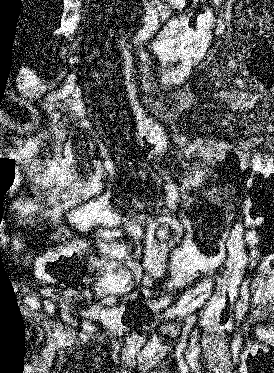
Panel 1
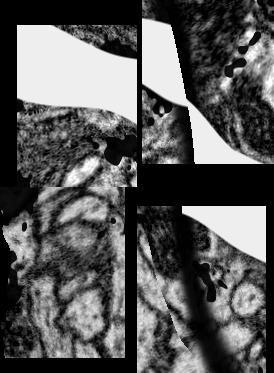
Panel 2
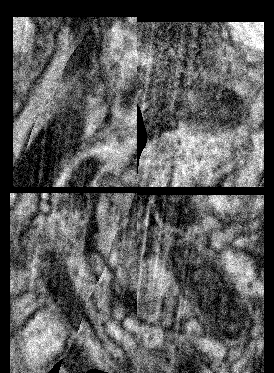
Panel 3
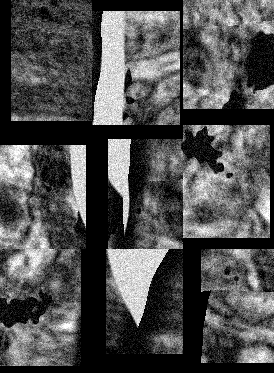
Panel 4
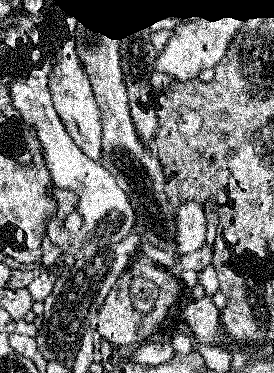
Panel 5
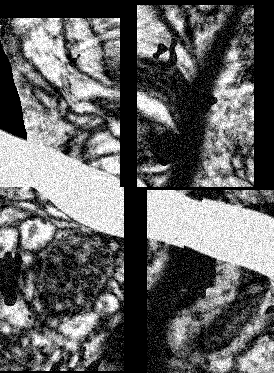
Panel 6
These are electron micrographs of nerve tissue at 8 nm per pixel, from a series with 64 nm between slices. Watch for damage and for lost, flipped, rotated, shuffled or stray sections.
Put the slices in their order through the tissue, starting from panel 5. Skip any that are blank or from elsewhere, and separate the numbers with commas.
5, 6, 3, 4, 1, 2

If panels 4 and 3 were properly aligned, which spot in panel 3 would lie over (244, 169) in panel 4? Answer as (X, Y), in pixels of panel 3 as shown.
(78, 297)

